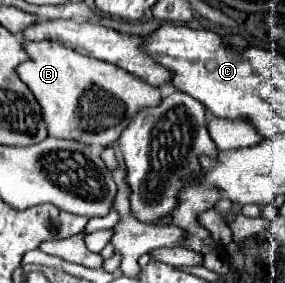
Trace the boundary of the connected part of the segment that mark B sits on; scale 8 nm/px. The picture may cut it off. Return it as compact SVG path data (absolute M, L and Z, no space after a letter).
M23 43L23 49L29 59L17 67L17 75L41 105L43 121L53 137L107 147L119 139L121 131L141 107L155 107L161 99L157 87L129 71L79 55L59 43Z

